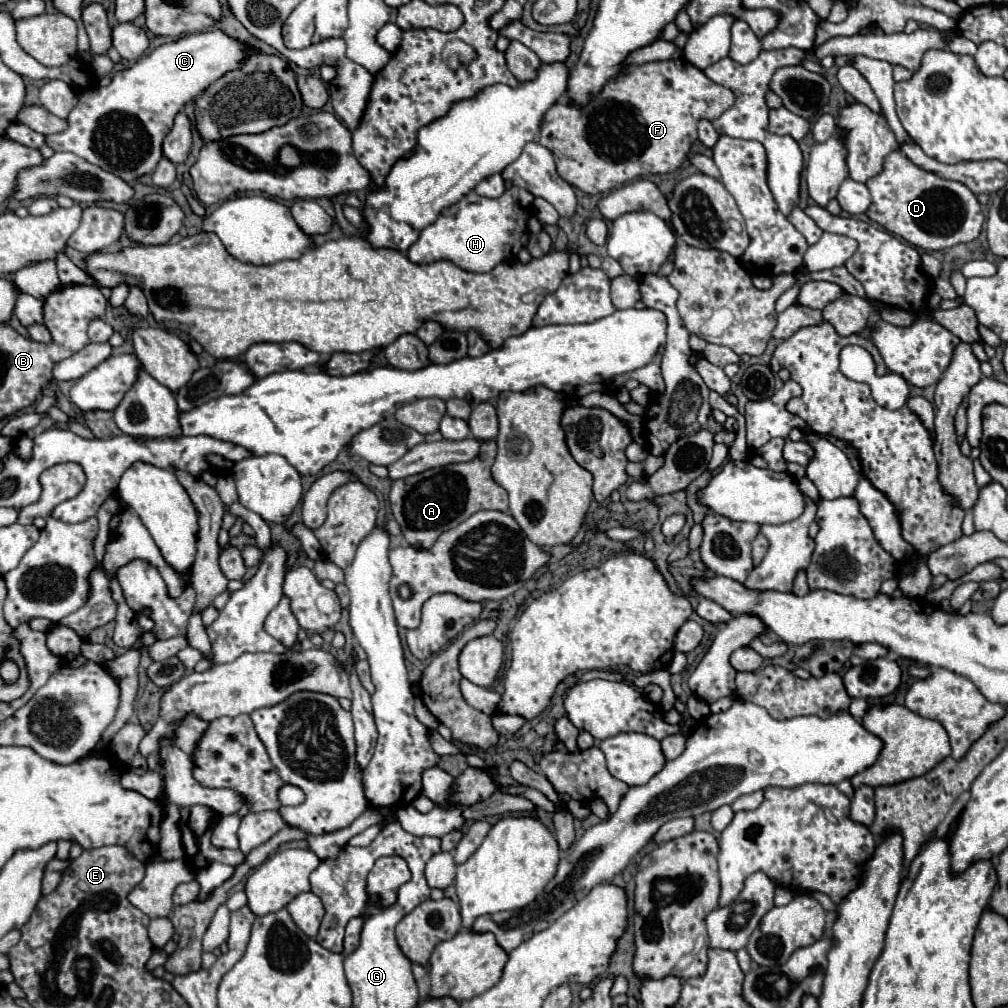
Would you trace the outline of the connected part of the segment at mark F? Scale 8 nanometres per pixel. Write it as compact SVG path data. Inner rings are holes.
M686 59L650 61L644 65L632 65L624 75L610 81L600 95L596 95L586 107L570 103L556 103L548 109L544 125L540 129L538 143L544 145L556 161L558 175L572 187L590 195L600 195L624 181L640 175L670 173L686 161L692 141L696 141L696 125L700 117L716 119L734 105L734 93L722 85L716 85Z

